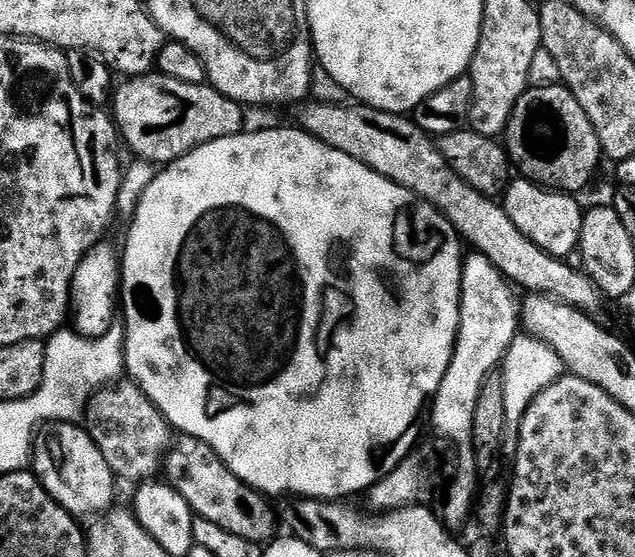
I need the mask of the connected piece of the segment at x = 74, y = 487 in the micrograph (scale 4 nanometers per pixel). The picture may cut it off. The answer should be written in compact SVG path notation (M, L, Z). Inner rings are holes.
M61 425L50 439L36 444L31 456L31 467L47 493L55 497L63 509L67 509L78 520L85 521L89 514L108 512L113 503L113 479L115 473L107 465L107 457L95 445L88 430L81 425Z

